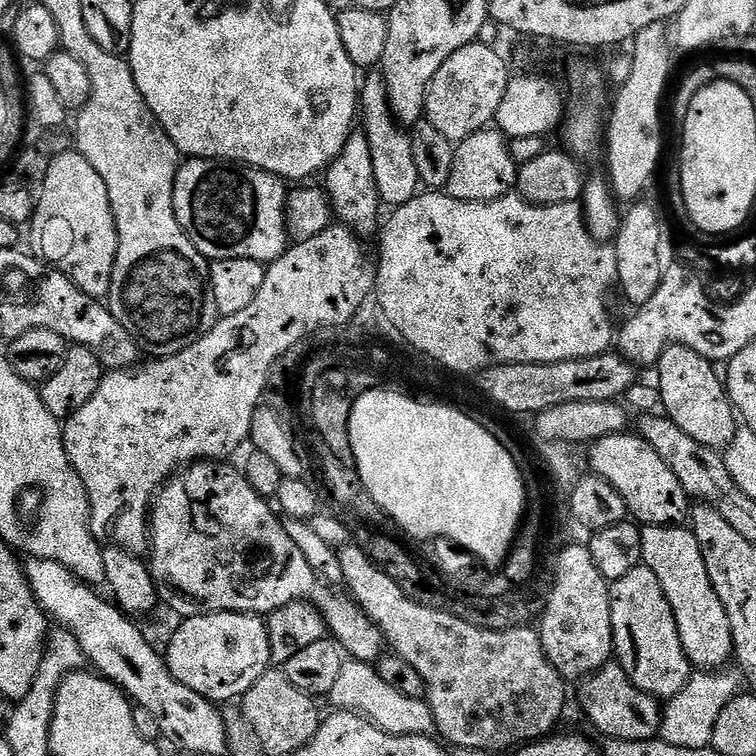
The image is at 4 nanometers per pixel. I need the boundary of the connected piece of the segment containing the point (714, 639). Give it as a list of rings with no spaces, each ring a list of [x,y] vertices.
[[[653,524],[645,527],[640,533],[639,555],[644,555],[643,567],[654,570],[662,590],[666,594],[666,602],[670,602],[670,610],[674,622],[678,626],[678,638],[682,642],[684,652],[698,654],[698,642],[706,648],[706,668],[714,668],[726,656],[731,657],[732,627],[730,618],[710,582],[710,574],[706,570],[706,562],[702,558],[702,550],[698,546],[698,538],[687,527]]]

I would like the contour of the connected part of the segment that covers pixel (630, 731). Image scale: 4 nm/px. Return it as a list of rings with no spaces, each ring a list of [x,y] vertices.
[[[605,662],[591,673],[592,677],[580,688],[580,704],[588,720],[612,740],[651,740],[659,731],[660,708],[657,697],[638,690],[619,663]]]

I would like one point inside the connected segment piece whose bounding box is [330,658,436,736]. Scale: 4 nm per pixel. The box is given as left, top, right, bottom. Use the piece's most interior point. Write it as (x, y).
(357, 688)

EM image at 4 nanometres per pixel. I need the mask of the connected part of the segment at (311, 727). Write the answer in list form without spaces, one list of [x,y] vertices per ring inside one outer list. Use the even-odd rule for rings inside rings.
[[[265,670],[254,681],[248,691],[254,700],[242,700],[242,714],[250,714],[247,722],[254,722],[251,731],[255,739],[272,748],[288,748],[295,750],[303,748],[314,738],[318,727],[318,715],[313,697],[308,693],[298,690],[291,682],[282,678],[282,670]],[[266,724],[266,728],[262,728]],[[262,728],[262,730],[258,730]]]

